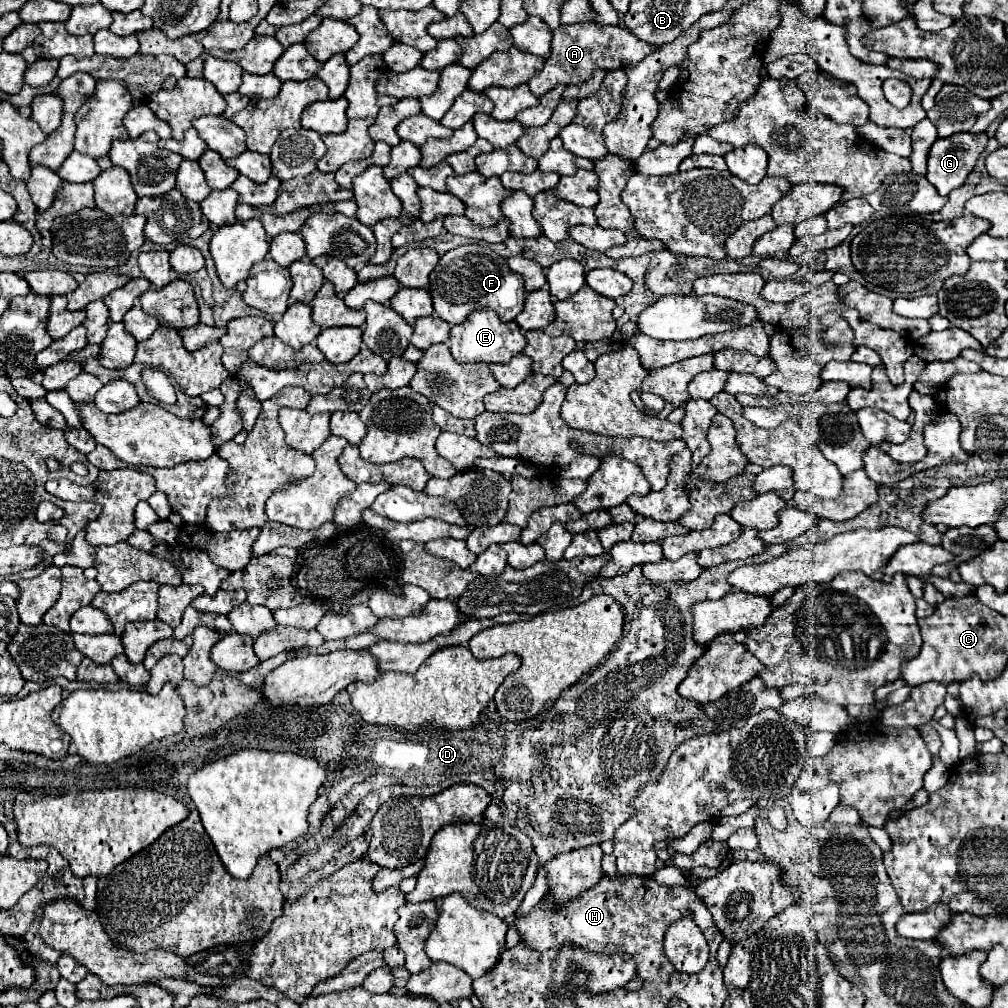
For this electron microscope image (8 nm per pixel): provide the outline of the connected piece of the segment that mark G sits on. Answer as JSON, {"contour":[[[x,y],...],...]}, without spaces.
{"contour":[[[956,133],[948,139],[938,139],[932,145],[926,179],[942,197],[966,181],[976,159],[984,151],[986,141],[986,133]]]}

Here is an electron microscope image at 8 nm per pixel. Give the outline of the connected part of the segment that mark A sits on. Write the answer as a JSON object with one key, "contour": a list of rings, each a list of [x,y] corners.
{"contour":[[[576,23],[576,25],[560,25],[554,31],[552,39],[552,53],[544,61],[542,71],[538,71],[530,81],[530,91],[540,97],[548,93],[556,85],[570,85],[584,81],[592,69],[624,69],[626,65],[634,65],[642,61],[646,55],[650,55],[654,49],[652,45],[644,45],[636,35],[632,35],[628,29],[622,27],[604,27],[604,25],[590,25],[590,23]]]}

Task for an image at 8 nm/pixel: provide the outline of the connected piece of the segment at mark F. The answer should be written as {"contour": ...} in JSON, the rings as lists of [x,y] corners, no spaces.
{"contour":[[[462,245],[444,253],[432,271],[428,293],[434,301],[434,311],[438,317],[456,325],[464,321],[476,309],[492,309],[502,321],[514,321],[524,305],[524,281],[520,275],[512,273],[498,253],[488,245]]]}

